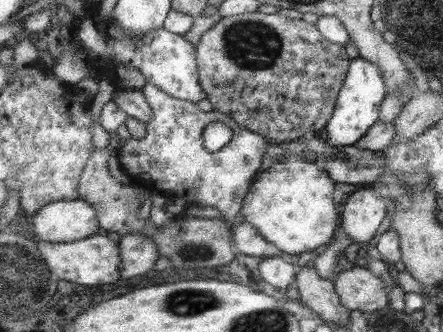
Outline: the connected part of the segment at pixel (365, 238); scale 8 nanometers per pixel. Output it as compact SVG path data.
M358 189L347 198L342 207L342 228L343 231L352 238L352 244L367 247L368 242L376 232L376 228L380 226L384 214L386 214L386 206L382 202L382 198L378 197L372 190Z

